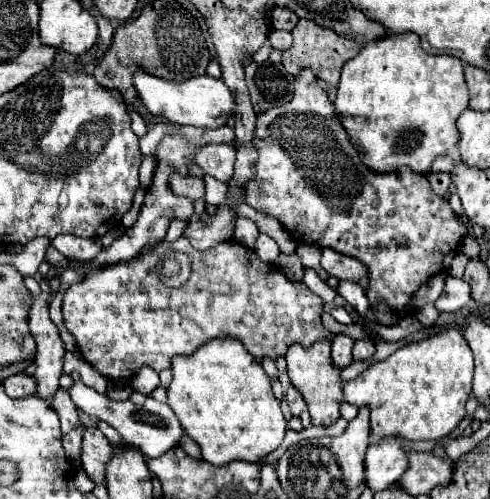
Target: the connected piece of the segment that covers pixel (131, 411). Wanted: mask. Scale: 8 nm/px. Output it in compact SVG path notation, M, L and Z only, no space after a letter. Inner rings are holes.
M74 381L72 389L68 393L70 393L70 397L78 409L82 409L84 413L94 415L100 421L106 421L108 425L112 425L128 445L138 447L148 457L164 455L172 447L180 445L180 441L184 437L184 429L180 427L180 421L176 419L174 411L166 403L158 403L154 399L146 399L146 403L140 407L134 405L132 401L116 403L116 401L108 399L106 395L96 393L92 387L86 387L82 381Z

